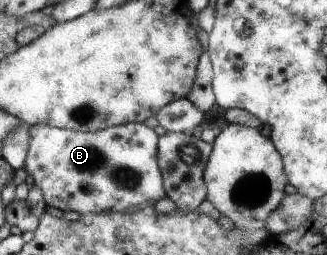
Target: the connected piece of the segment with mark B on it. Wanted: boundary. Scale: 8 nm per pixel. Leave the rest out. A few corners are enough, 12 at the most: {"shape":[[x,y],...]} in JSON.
{"shape":[[30,126],[25,169],[79,215],[166,196],[156,133]]}

